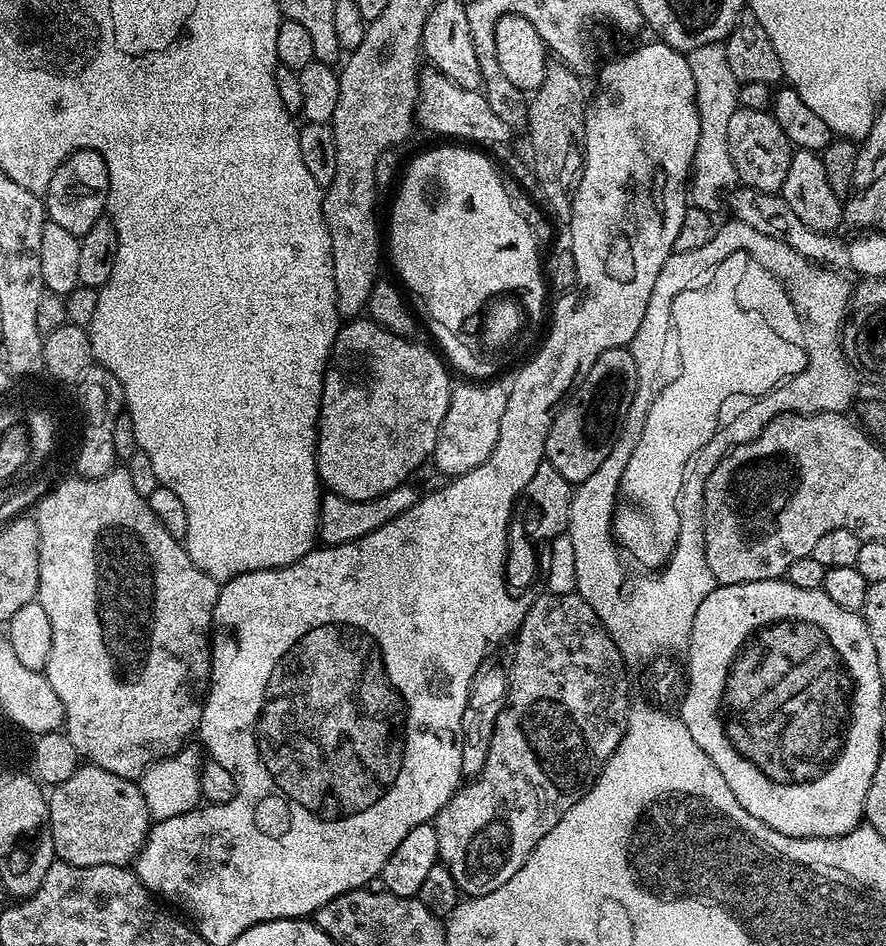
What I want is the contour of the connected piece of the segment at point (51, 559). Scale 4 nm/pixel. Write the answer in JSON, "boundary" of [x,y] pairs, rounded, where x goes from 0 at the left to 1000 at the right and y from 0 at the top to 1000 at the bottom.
{"boundary":[[[128,497],[115,505],[87,503],[69,507],[44,527],[38,537],[38,549],[45,566],[41,633],[56,653],[59,671],[56,696],[47,709],[54,716],[61,734],[65,734],[65,742],[70,742],[72,747],[72,770],[79,784],[84,784],[84,793],[88,793],[98,807],[109,808],[115,814],[124,814],[124,818],[133,818],[143,825],[157,826],[174,805],[195,799],[209,790],[226,768],[230,737],[235,734],[235,721],[239,717],[239,650],[246,636],[248,617],[214,594],[214,586],[207,574],[195,569],[187,556],[174,548],[174,539],[169,539],[164,524],[151,518],[151,510],[147,510],[147,501],[142,497]]]}

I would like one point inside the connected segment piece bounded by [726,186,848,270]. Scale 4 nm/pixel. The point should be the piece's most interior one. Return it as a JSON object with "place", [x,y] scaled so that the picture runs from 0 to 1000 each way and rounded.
{"place":[866,224]}

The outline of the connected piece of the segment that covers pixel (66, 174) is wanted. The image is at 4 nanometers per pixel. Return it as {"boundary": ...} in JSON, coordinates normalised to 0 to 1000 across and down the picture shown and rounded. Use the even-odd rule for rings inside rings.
{"boundary":[[[100,156],[80,161],[65,175],[65,180],[61,180],[54,202],[47,210],[53,232],[58,236],[79,243],[79,247],[85,249],[96,249],[102,239],[115,232],[122,218],[122,181],[115,163]]]}

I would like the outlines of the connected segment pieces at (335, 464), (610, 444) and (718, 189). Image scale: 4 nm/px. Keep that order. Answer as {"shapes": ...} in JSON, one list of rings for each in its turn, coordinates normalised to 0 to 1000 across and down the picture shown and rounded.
{"shapes":[[[[397,336],[385,346],[375,367],[375,375],[370,378],[370,389],[366,392],[366,407],[363,408],[363,421],[361,422],[361,442],[359,445],[359,460],[357,463],[357,496],[361,502],[362,513],[374,523],[385,524],[392,529],[416,529],[427,526],[445,514],[457,511],[464,499],[470,499],[486,483],[488,477],[492,475],[494,459],[499,446],[503,442],[503,433],[508,429],[510,420],[511,403],[506,403],[507,390],[499,379],[495,371],[482,368],[479,364],[468,364],[465,357],[457,357],[436,349],[429,342],[423,342],[419,336]]],[[[708,367],[684,370],[664,388],[664,392],[658,394],[643,422],[629,434],[628,445],[621,450],[621,459],[616,463],[614,481],[617,489],[623,490],[625,497],[630,497],[630,501],[634,501],[634,505],[639,505],[642,512],[649,514],[661,505],[666,505],[670,497],[675,497],[675,493],[684,488],[688,476],[693,476],[695,464],[700,462],[700,457],[704,453],[704,444],[709,440],[713,422],[718,415],[719,400],[718,384]]],[[[816,45],[788,49],[775,56],[775,60],[779,78],[783,78],[783,99],[788,112],[788,154],[783,159],[779,183],[779,216],[782,220],[808,226],[812,225],[813,216],[815,220],[819,205],[825,204],[833,195],[819,142],[824,124],[835,113],[835,89],[828,82],[828,74],[824,74],[824,61],[819,61]]]]}

